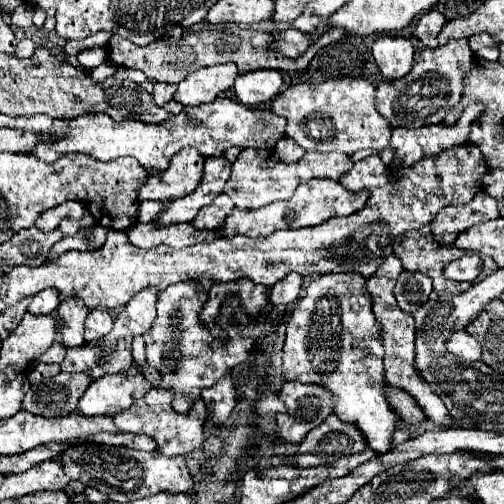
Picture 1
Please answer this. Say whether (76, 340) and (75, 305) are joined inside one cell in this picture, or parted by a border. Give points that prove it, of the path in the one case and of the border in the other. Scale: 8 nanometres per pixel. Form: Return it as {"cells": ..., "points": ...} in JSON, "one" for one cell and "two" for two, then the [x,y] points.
{"cells":"one","points":[[74,323]]}

